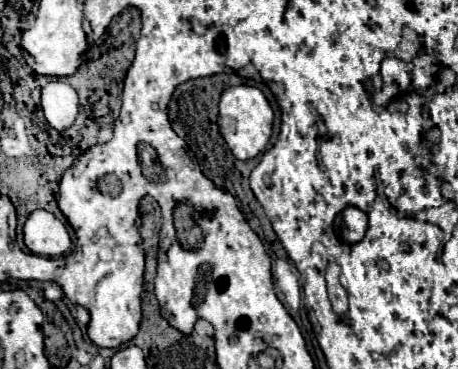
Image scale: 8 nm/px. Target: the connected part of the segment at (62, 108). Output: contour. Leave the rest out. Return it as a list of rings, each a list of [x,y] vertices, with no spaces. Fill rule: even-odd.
[[[49,81],[41,89],[41,107],[49,125],[57,131],[65,131],[77,117],[77,93],[63,81]]]

